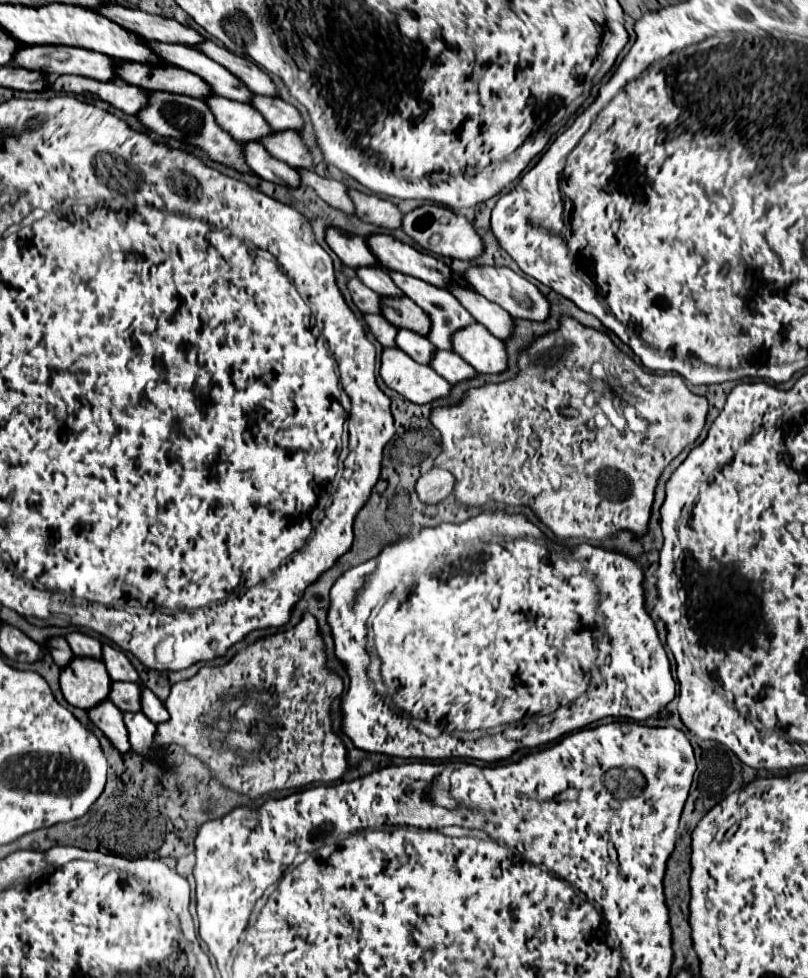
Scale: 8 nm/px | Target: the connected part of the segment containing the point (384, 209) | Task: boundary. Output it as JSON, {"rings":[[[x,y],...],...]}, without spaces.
{"rings":[[[347,188],[347,194],[353,200],[355,214],[361,220],[383,226],[383,228],[389,228],[389,230],[401,226],[403,214],[397,210],[397,206],[393,202],[383,200],[383,198],[375,196],[375,194],[363,194],[363,192],[355,190],[355,188]]]}

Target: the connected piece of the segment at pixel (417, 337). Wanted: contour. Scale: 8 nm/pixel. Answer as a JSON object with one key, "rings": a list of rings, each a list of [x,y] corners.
{"rings":[[[405,328],[397,330],[395,344],[419,364],[427,364],[431,360],[431,352],[435,352],[435,346],[431,346],[431,342],[425,336],[405,330]]]}

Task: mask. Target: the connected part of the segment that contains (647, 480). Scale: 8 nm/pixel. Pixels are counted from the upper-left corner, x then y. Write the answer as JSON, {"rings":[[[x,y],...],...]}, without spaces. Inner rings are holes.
{"rings":[[[561,316],[561,322],[559,322],[559,328],[557,330],[551,330],[543,336],[537,336],[527,348],[519,350],[519,356],[517,356],[517,376],[511,378],[511,380],[505,380],[505,382],[489,382],[489,384],[483,384],[479,388],[469,388],[467,392],[463,392],[463,398],[459,404],[451,404],[451,406],[437,406],[431,410],[431,424],[439,430],[441,434],[441,454],[435,458],[433,466],[435,468],[443,468],[443,470],[449,470],[453,476],[455,476],[455,498],[465,504],[465,506],[483,506],[485,502],[501,502],[501,504],[507,504],[507,506],[527,506],[533,510],[535,516],[539,516],[543,520],[543,524],[547,528],[553,530],[553,534],[559,538],[559,540],[567,540],[567,538],[583,538],[583,540],[609,540],[611,536],[627,530],[631,532],[633,536],[641,538],[647,534],[647,526],[649,526],[649,518],[651,518],[651,506],[653,506],[653,498],[655,498],[655,488],[657,488],[657,482],[663,474],[663,470],[669,466],[669,462],[681,454],[687,446],[691,446],[701,430],[705,428],[705,418],[707,418],[707,412],[709,412],[709,402],[705,396],[697,396],[693,394],[681,376],[671,376],[671,374],[655,374],[655,372],[645,372],[641,370],[641,366],[637,366],[625,352],[621,352],[613,340],[609,338],[607,332],[601,332],[601,330],[595,330],[595,328],[589,328],[589,326],[583,326],[581,322],[577,322],[575,318],[571,316]],[[587,366],[590,369],[600,369],[600,379],[602,382],[612,388],[615,394],[619,396],[622,401],[628,402],[636,407],[639,416],[643,418],[651,418],[649,422],[649,430],[645,434],[635,434],[631,430],[617,430],[613,428],[611,424],[605,426],[605,428],[597,428],[595,426],[595,408],[589,408],[585,406],[585,396],[587,396],[587,388],[585,388],[585,372],[587,372]],[[479,476],[483,476],[483,496],[479,496]]]}

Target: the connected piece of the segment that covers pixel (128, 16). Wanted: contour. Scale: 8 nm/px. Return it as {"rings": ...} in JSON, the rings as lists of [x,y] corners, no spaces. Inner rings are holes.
{"rings":[[[101,4],[95,8],[97,14],[109,18],[111,22],[119,24],[121,28],[127,28],[129,32],[145,38],[145,40],[157,40],[157,42],[169,42],[169,44],[185,44],[195,46],[203,40],[193,28],[183,26],[171,18],[153,16],[137,8],[125,8],[117,4]]]}

